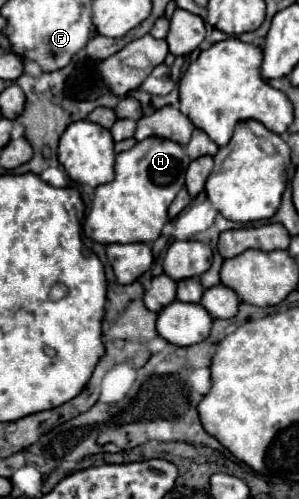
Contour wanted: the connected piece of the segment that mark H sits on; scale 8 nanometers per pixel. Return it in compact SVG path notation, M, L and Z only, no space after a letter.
M156 137L144 139L132 149L116 155L116 177L96 187L92 209L84 221L84 235L104 245L156 241L168 221L170 203L184 187L188 165L190 159L180 143Z

